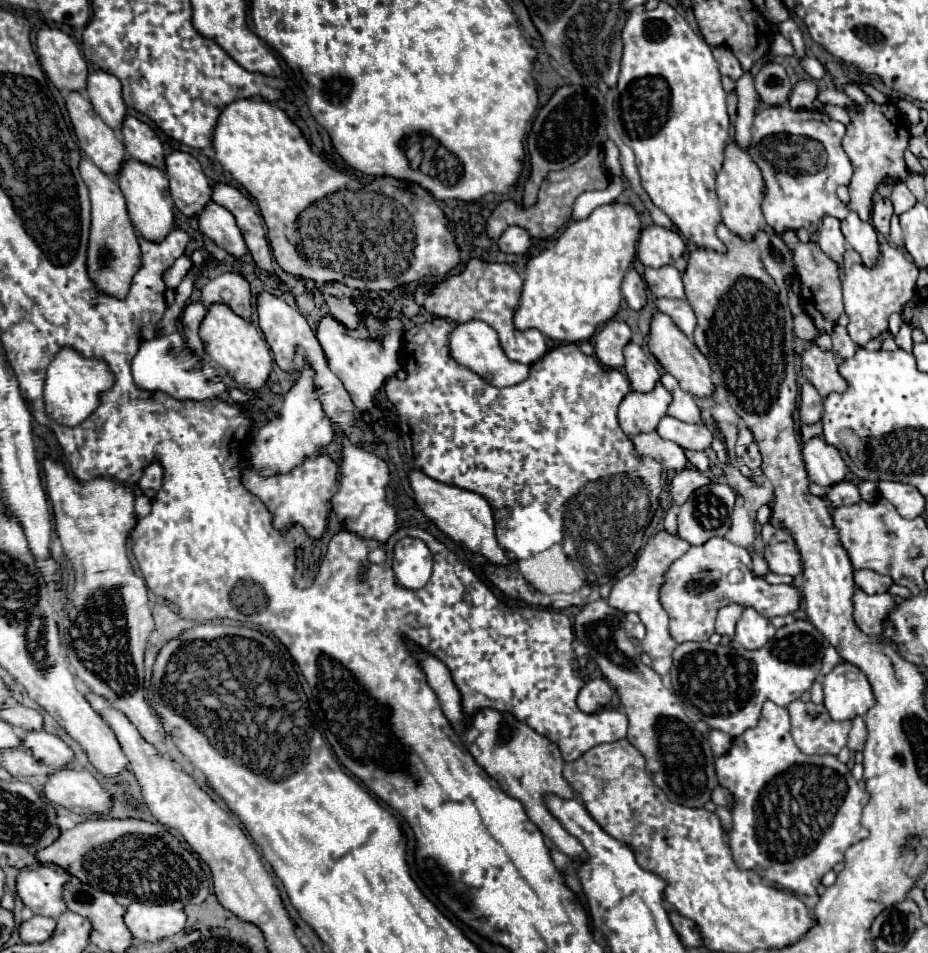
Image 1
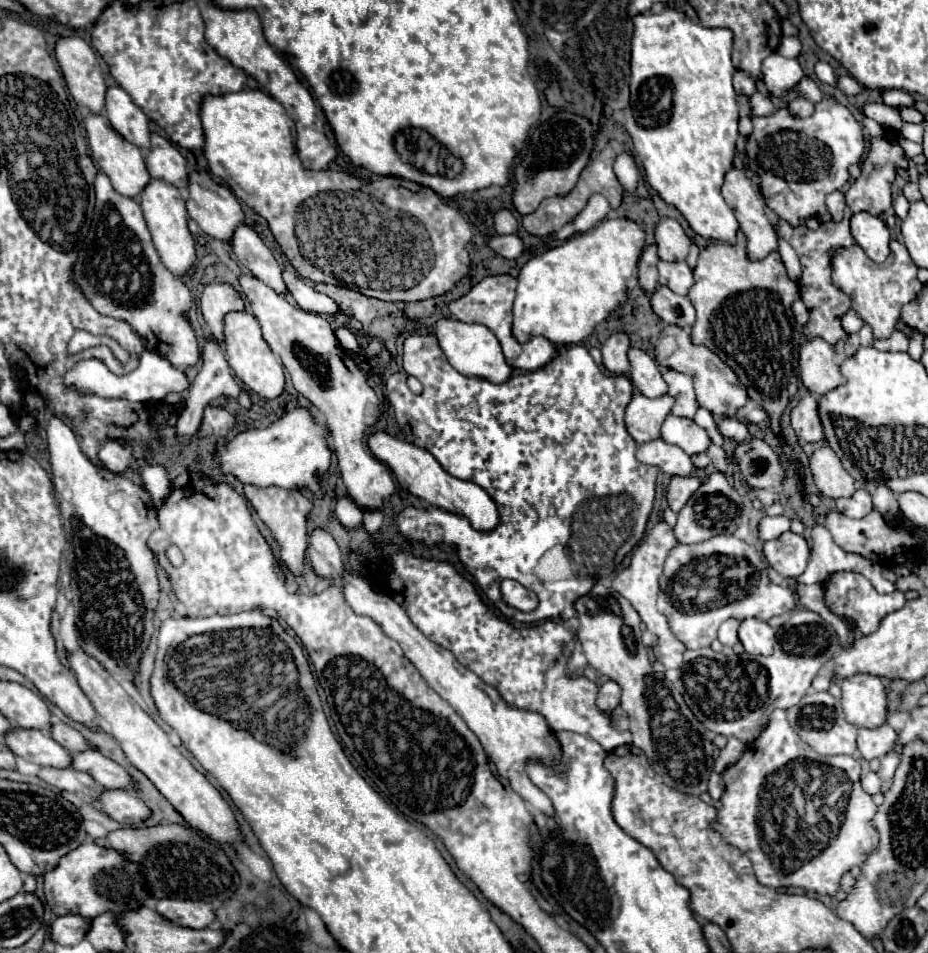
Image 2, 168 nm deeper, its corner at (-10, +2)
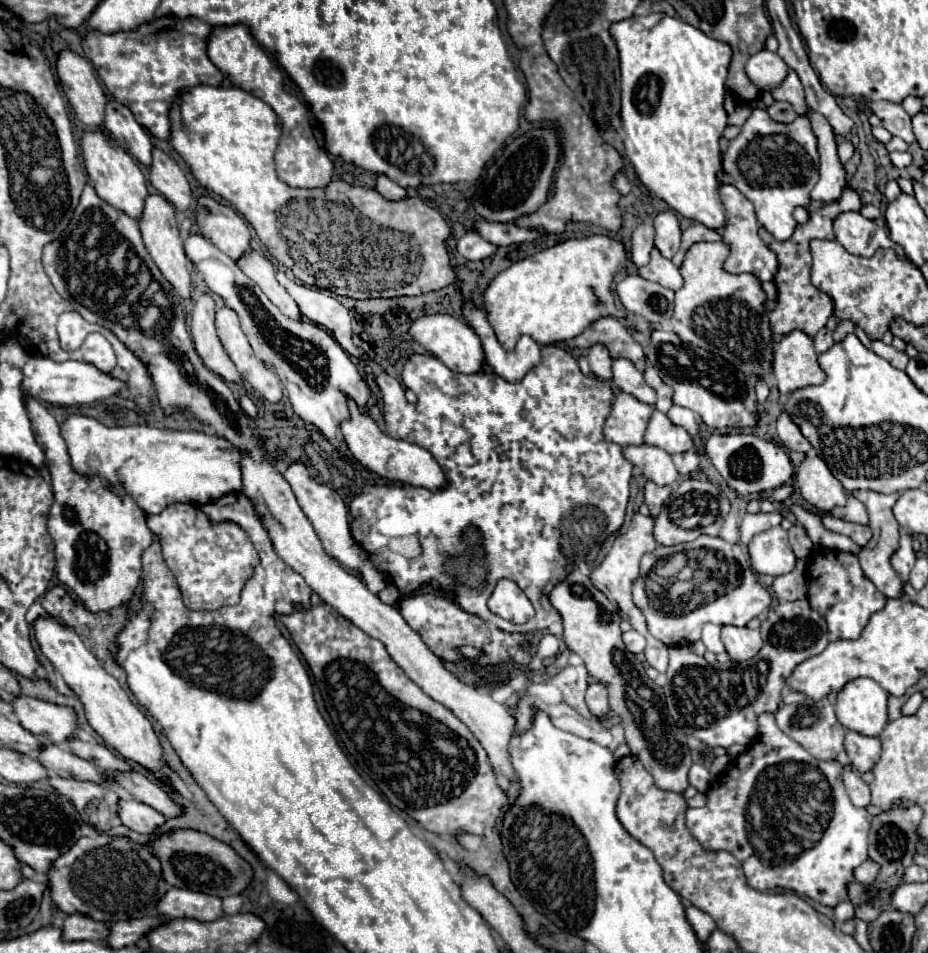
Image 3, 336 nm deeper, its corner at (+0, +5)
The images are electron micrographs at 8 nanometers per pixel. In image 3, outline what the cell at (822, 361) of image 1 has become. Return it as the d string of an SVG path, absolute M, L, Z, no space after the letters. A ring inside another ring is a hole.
M791 331L777 345L773 353L773 373L781 393L793 393L825 381L825 371L817 361L813 339L803 331Z

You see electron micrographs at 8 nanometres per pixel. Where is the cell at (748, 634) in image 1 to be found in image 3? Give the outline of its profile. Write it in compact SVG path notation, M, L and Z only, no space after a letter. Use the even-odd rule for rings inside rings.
M725 625L723 631L721 631L721 639L723 639L725 649L727 649L727 653L729 653L729 657L733 661L751 659L763 647L759 631L757 629L749 629L749 627Z

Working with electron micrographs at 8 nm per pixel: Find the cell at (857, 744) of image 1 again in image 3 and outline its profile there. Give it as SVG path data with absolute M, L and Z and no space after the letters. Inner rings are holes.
M849 731L845 735L845 751L847 751L853 767L857 771L865 773L865 771L873 769L873 763L877 763L879 755L881 755L881 739Z

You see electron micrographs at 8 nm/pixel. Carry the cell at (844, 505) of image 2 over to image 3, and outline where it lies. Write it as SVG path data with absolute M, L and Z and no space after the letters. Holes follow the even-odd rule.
M853 495L847 497L847 505L835 507L835 509L831 511L831 515L833 515L833 517L839 517L839 519L845 519L845 521L861 523L861 525L867 523L867 509L865 509L865 505L863 505L857 497L853 497Z

